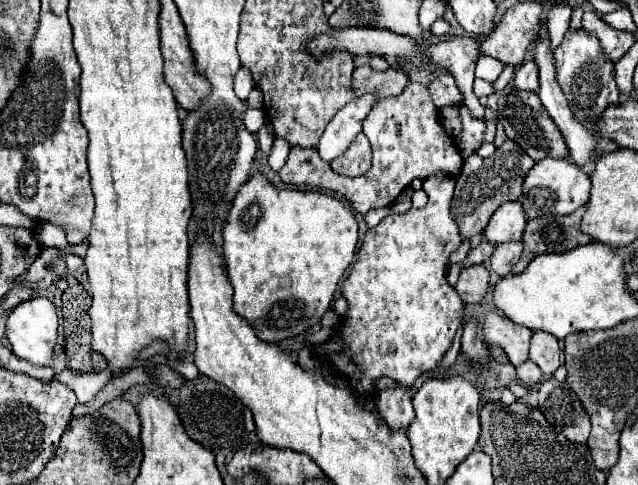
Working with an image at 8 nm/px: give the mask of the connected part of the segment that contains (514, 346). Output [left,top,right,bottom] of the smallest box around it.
[483,312,533,366]

